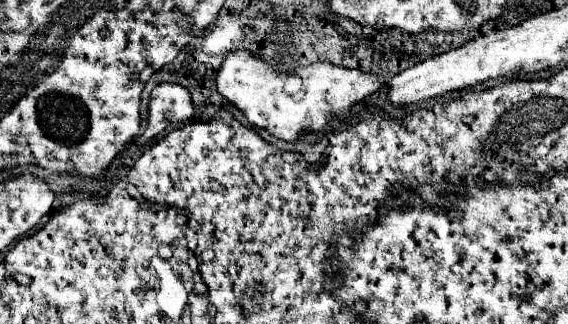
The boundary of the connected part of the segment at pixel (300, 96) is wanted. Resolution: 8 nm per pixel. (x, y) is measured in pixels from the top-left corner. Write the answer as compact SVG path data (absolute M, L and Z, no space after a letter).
M251 51L229 53L215 79L217 91L243 111L253 127L261 127L283 141L299 141L305 133L319 133L329 119L343 115L351 105L373 95L381 87L375 75L363 75L329 63L299 67L289 75L277 73Z

